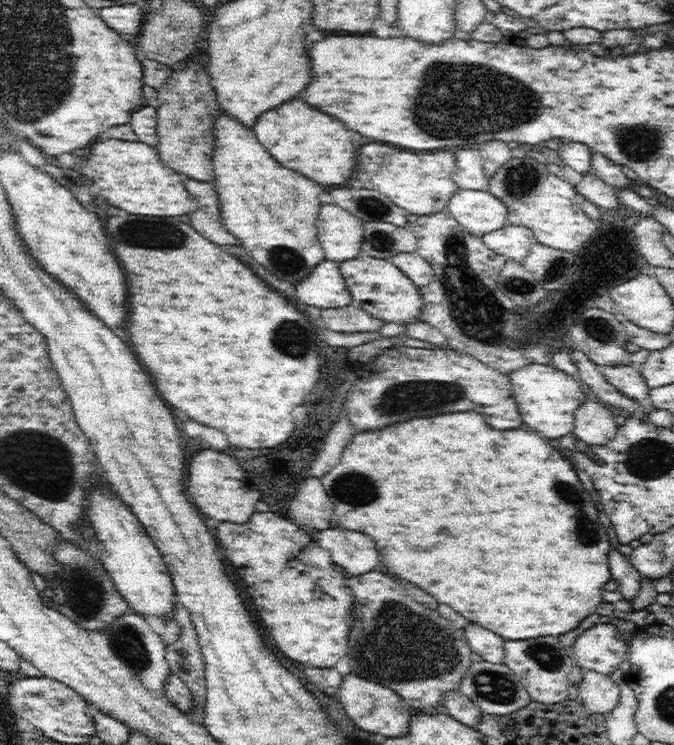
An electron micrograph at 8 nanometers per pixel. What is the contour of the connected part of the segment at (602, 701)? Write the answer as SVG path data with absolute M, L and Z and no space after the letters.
M593 670L583 671L582 681L577 685L578 698L582 698L582 705L592 713L609 713L619 703L619 686L609 675L600 674Z

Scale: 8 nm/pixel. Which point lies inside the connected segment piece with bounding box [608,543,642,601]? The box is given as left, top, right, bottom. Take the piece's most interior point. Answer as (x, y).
(627, 577)

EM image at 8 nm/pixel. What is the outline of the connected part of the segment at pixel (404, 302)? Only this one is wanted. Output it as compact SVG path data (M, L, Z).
M370 255L360 256L339 263L346 286L350 289L354 306L366 309L370 315L384 322L404 323L420 321L417 316L423 309L419 288L392 261Z

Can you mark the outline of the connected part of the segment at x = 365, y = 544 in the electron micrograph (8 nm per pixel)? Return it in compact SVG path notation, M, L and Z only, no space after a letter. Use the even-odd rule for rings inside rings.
M332 525L320 531L318 542L322 548L330 551L336 564L346 568L354 576L374 570L380 562L374 540L364 532L344 530Z

